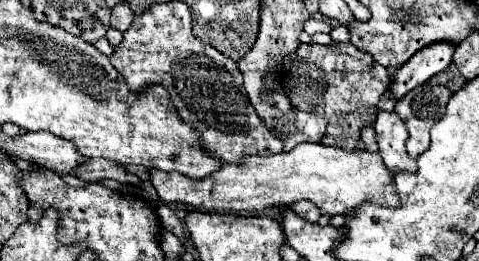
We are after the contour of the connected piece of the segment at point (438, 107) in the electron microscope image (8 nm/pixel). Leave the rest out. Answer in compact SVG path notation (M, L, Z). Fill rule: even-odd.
M417 86L395 106L409 130L407 150L413 158L429 148L429 130L445 114L451 92L445 86Z

